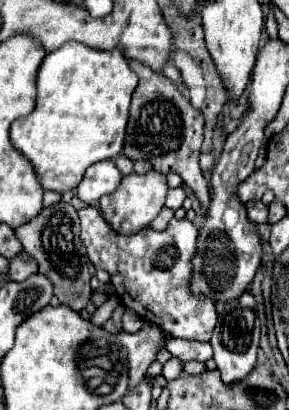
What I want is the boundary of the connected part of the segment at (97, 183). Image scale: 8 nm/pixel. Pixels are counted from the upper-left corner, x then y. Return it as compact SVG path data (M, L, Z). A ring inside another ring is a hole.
M102 161L84 173L84 179L80 181L80 187L76 187L78 199L82 199L88 205L96 205L102 195L112 193L122 181L122 173L114 165L114 161Z

